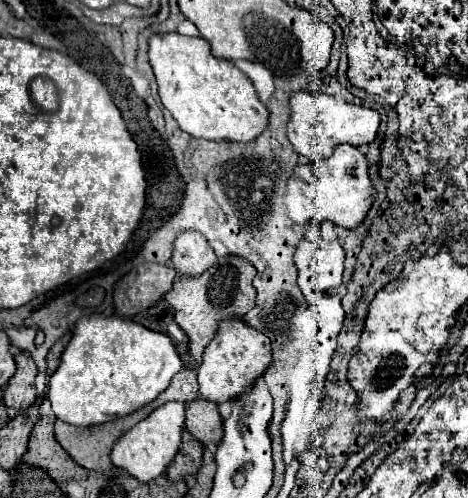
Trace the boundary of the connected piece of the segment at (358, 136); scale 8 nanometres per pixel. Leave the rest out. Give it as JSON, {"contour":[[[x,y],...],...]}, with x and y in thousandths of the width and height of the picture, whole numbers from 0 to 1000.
{"contour":[[[637,181],[620,189],[620,241],[615,241],[615,281],[628,301],[654,313],[662,325],[684,325],[709,313],[718,289],[791,289],[803,277],[812,253],[812,233],[803,221],[744,209],[735,201],[718,201],[701,189],[667,189],[654,181]]]}

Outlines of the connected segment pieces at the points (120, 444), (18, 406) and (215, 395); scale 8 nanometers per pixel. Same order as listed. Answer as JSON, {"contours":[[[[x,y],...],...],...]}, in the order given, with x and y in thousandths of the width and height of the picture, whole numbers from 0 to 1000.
{"contours":[[[[389,807],[350,811],[329,827],[321,827],[321,835],[303,843],[295,855],[265,867],[239,900],[239,912],[235,912],[239,932],[252,940],[269,940],[299,968],[321,968],[333,956],[342,956],[359,940],[372,912],[380,908],[385,867],[393,859],[393,815],[397,811]]],[[[51,703],[38,707],[30,723],[34,723],[34,751],[21,759],[17,775],[9,779],[9,811],[26,823],[47,823],[60,819],[77,799],[73,759],[81,739],[68,715]]],[[[479,643],[466,651],[466,667],[457,671],[457,683],[440,695],[440,707],[432,711],[432,731],[423,735],[423,771],[427,771],[427,795],[453,807],[479,807],[500,803],[517,791],[521,779],[538,775],[543,763],[568,747],[577,731],[577,683],[551,667],[547,659],[530,655],[521,643]]]]}

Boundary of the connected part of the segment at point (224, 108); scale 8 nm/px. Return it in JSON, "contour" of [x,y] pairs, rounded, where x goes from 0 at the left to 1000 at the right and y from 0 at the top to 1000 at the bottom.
{"contour":[[[329,68],[316,80],[316,120],[333,153],[342,205],[406,273],[534,285],[568,257],[577,225],[556,205],[538,165],[491,120],[453,112],[449,92],[427,72]]]}

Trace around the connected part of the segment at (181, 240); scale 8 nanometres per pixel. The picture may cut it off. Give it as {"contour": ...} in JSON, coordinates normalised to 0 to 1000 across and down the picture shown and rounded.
{"contour":[[[393,462],[376,470],[368,534],[385,554],[389,550],[402,550],[402,554],[432,550],[453,530],[462,530],[462,510],[427,466]]]}

